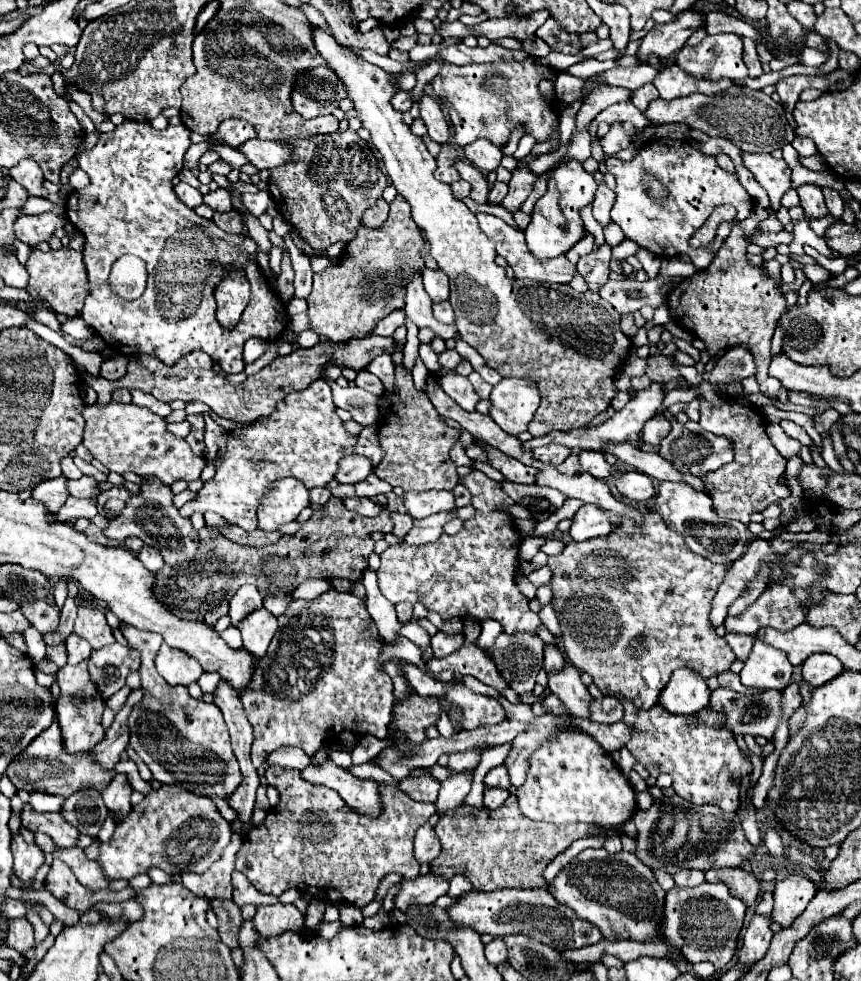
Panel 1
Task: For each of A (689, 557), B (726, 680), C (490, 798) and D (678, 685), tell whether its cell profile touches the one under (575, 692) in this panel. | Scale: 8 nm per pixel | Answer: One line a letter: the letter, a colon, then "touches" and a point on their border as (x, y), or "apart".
A: touches (574, 665)
B: apart
C: apart
D: apart

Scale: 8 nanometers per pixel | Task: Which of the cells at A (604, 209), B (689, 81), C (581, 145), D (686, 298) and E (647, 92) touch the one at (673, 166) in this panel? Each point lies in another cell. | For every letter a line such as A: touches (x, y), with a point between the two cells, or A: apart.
A: touches (612, 205)
B: apart
C: apart
D: touches (722, 244)
E: apart

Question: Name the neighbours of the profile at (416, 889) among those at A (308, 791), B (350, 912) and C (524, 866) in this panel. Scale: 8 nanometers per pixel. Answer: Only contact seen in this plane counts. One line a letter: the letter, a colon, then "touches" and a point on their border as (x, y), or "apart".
A: touches (411, 879)
B: apart
C: touches (440, 876)

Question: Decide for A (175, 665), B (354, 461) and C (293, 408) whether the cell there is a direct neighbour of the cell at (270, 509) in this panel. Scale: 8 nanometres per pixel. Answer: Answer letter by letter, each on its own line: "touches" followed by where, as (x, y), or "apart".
A: apart
B: apart
C: touches (270, 489)

